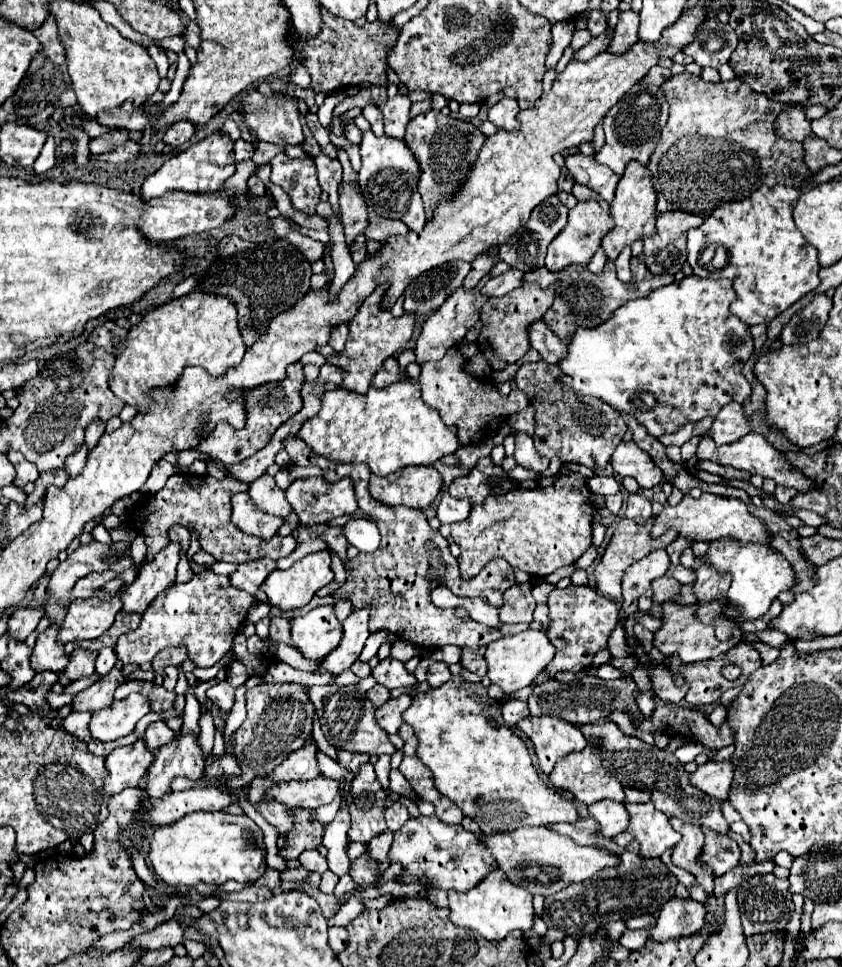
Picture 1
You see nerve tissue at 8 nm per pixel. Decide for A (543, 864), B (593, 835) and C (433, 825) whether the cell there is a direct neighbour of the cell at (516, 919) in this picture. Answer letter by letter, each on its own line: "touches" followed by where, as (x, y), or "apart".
A: touches (515, 883)
B: apart
C: touches (475, 886)

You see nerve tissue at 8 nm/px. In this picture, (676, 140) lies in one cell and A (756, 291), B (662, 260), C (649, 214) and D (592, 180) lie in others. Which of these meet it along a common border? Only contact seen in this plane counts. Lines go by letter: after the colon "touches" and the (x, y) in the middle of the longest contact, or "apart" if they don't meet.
A: touches (747, 197)
B: touches (683, 211)
C: touches (653, 188)
D: apart

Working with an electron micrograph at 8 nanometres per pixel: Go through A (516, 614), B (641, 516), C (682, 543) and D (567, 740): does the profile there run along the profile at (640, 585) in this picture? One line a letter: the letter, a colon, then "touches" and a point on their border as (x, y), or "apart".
A: apart
B: apart
C: touches (668, 556)
D: apart

